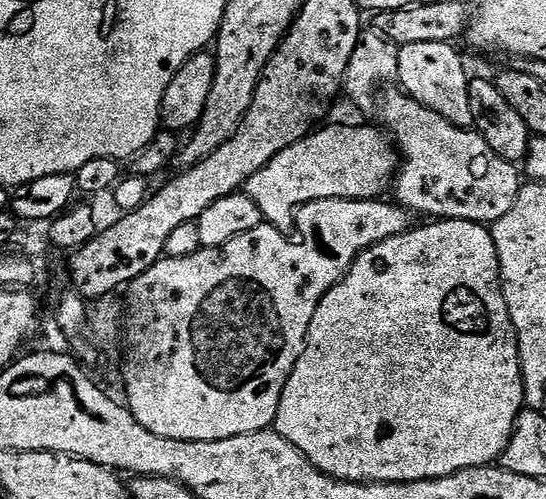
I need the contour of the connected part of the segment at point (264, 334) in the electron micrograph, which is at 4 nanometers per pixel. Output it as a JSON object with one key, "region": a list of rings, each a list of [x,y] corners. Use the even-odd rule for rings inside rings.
{"region":[[[327,198],[312,200],[301,205],[295,212],[295,229],[298,240],[288,240],[286,233],[280,228],[262,222],[255,230],[247,234],[239,234],[239,238],[231,238],[218,248],[200,248],[187,258],[162,258],[133,283],[128,285],[123,299],[123,330],[125,326],[125,365],[121,372],[125,375],[125,396],[127,407],[134,418],[151,434],[159,434],[163,438],[176,440],[194,440],[195,442],[215,442],[223,438],[231,438],[239,434],[266,431],[277,419],[277,407],[281,401],[283,390],[291,378],[291,370],[299,358],[305,345],[305,339],[311,326],[311,318],[315,318],[315,310],[319,302],[338,284],[349,268],[357,261],[361,252],[366,252],[371,246],[383,242],[387,238],[401,236],[411,227],[411,213],[408,208],[401,207],[396,202],[378,198],[376,200],[344,200],[343,198]]]}

